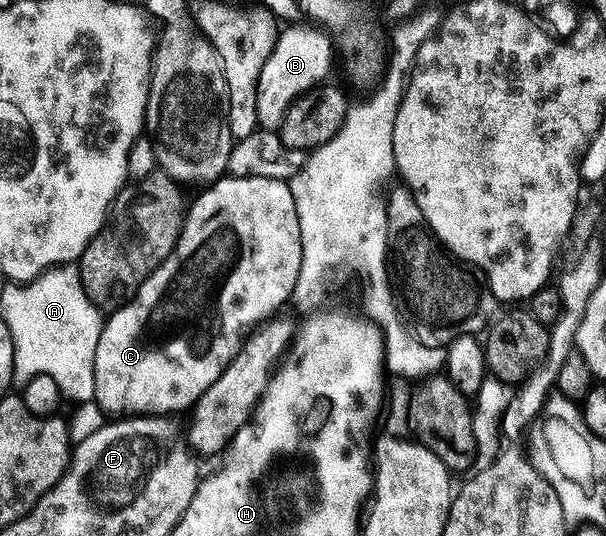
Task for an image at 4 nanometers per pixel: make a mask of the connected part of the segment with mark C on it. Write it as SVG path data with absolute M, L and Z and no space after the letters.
M225 174L214 183L209 183L196 200L191 200L184 216L184 224L172 252L142 281L142 285L136 291L136 296L123 307L116 308L105 318L104 328L98 337L98 349L94 355L94 383L96 385L95 406L100 406L108 414L108 417L131 417L133 415L172 415L187 412L195 407L196 402L222 377L226 365L234 361L237 353L243 349L249 335L260 326L267 323L281 310L280 307L288 298L293 298L296 282L298 281L298 269L302 265L302 237L298 225L298 213L294 205L291 186L283 179L271 179L270 177L238 177Z

